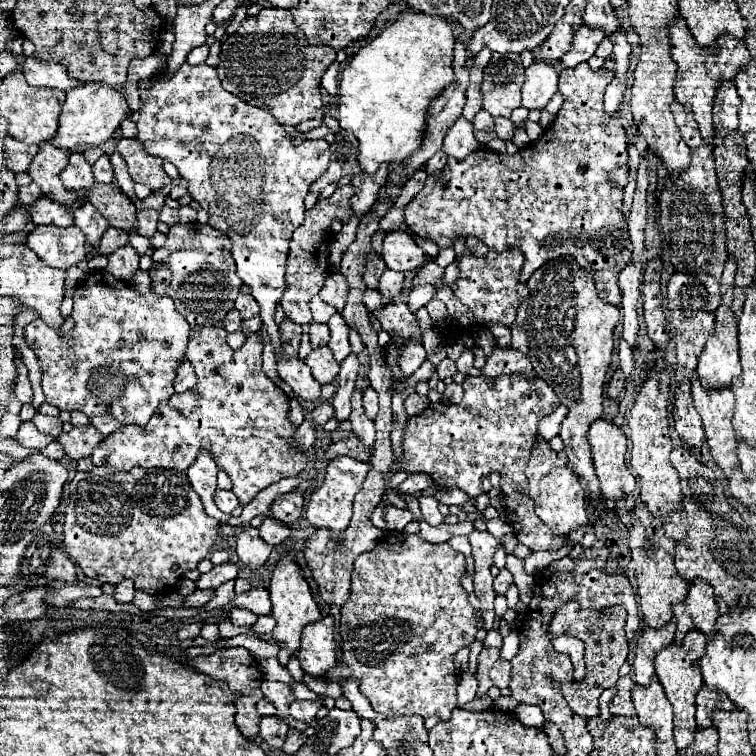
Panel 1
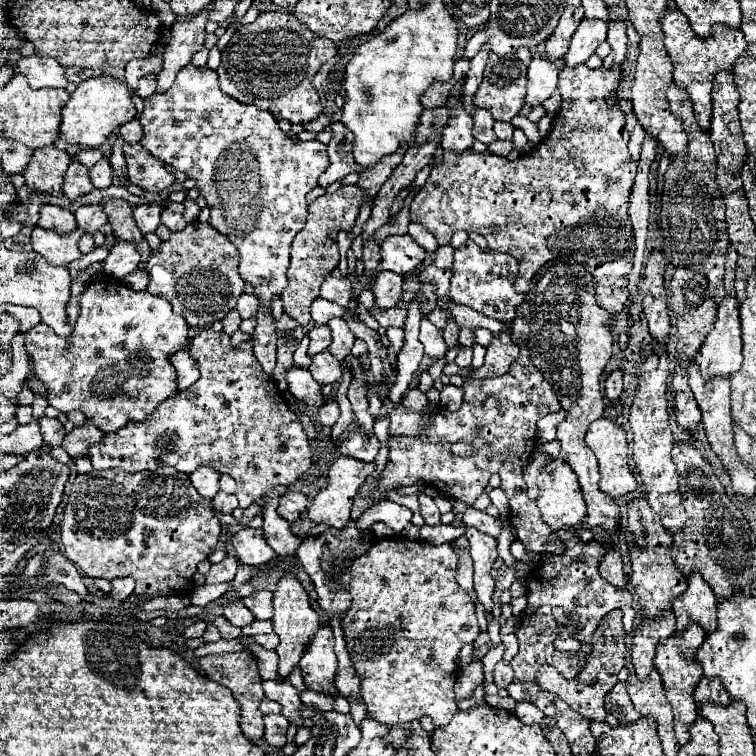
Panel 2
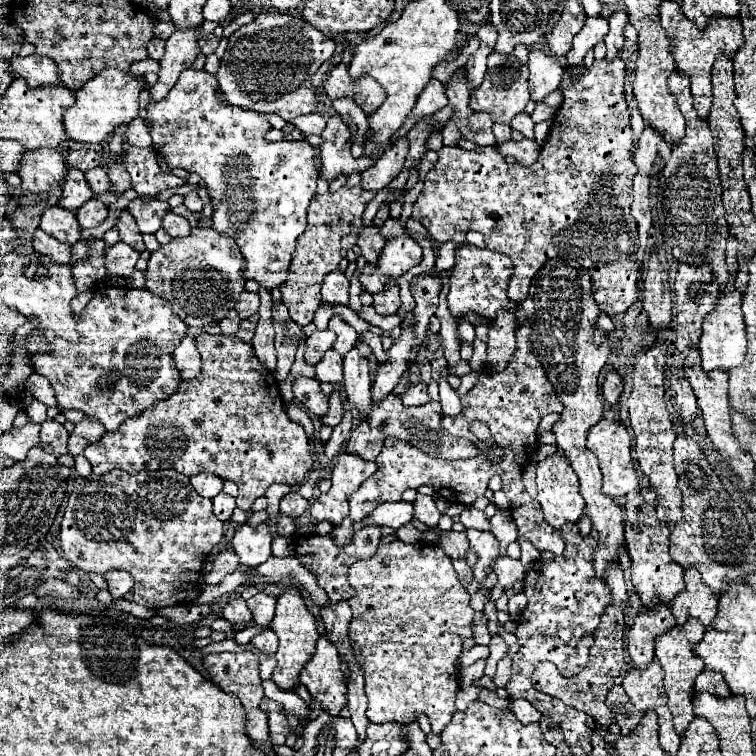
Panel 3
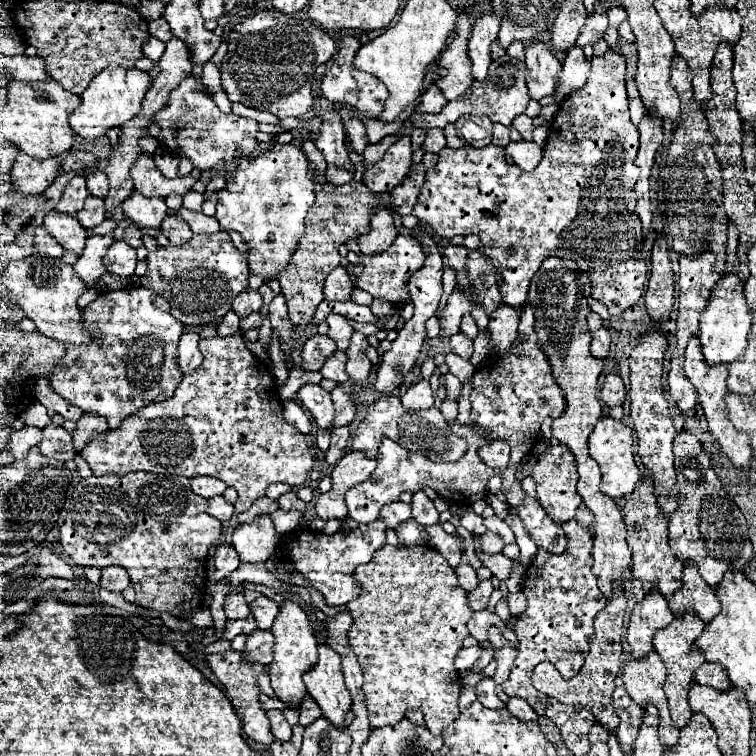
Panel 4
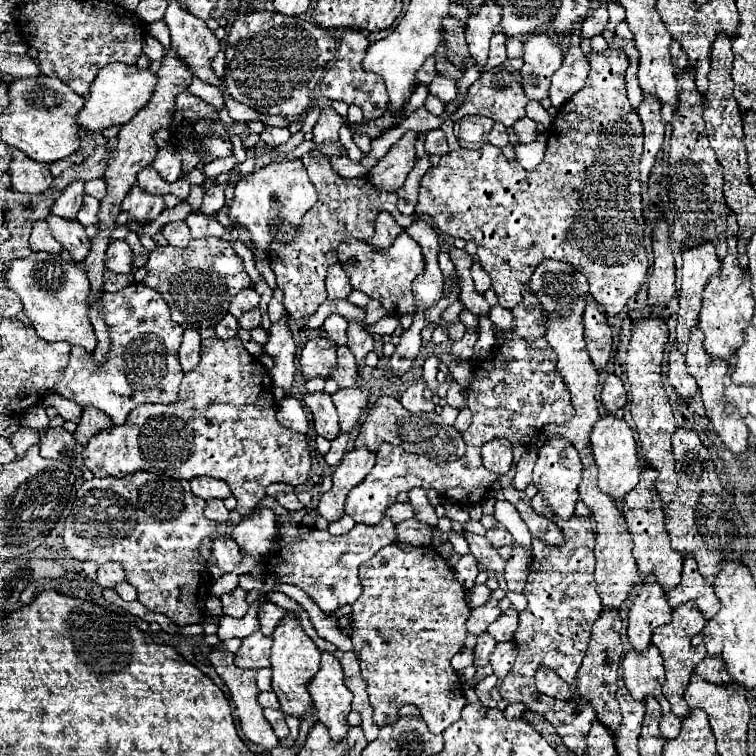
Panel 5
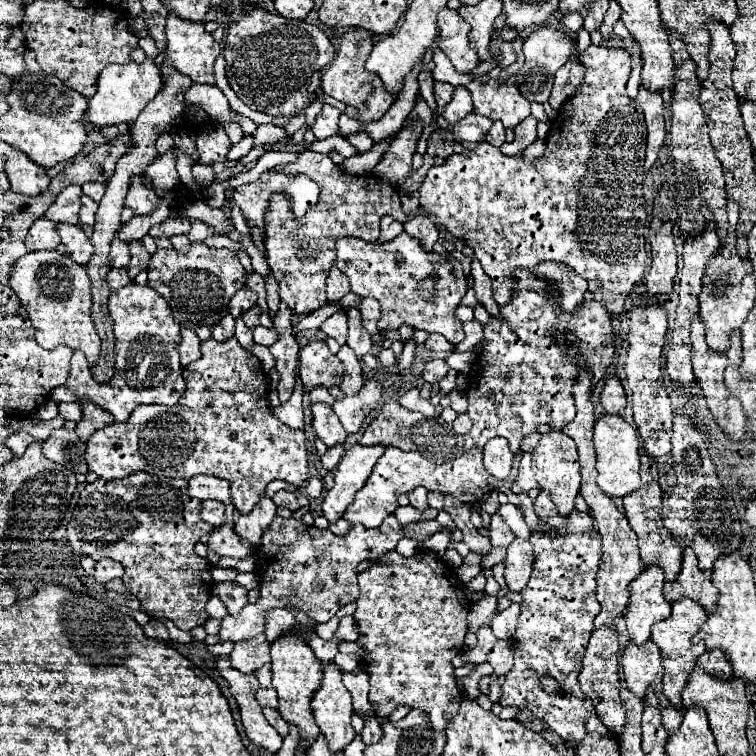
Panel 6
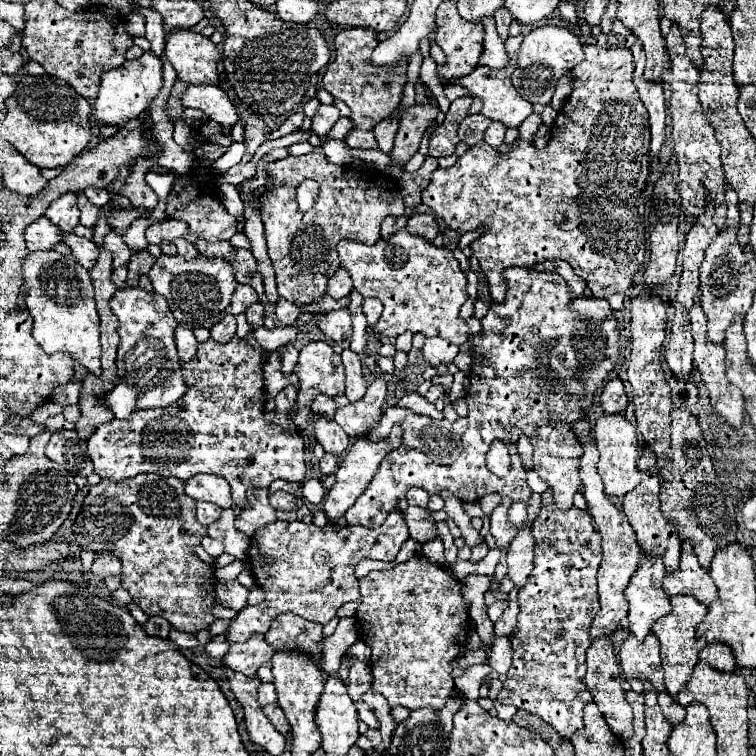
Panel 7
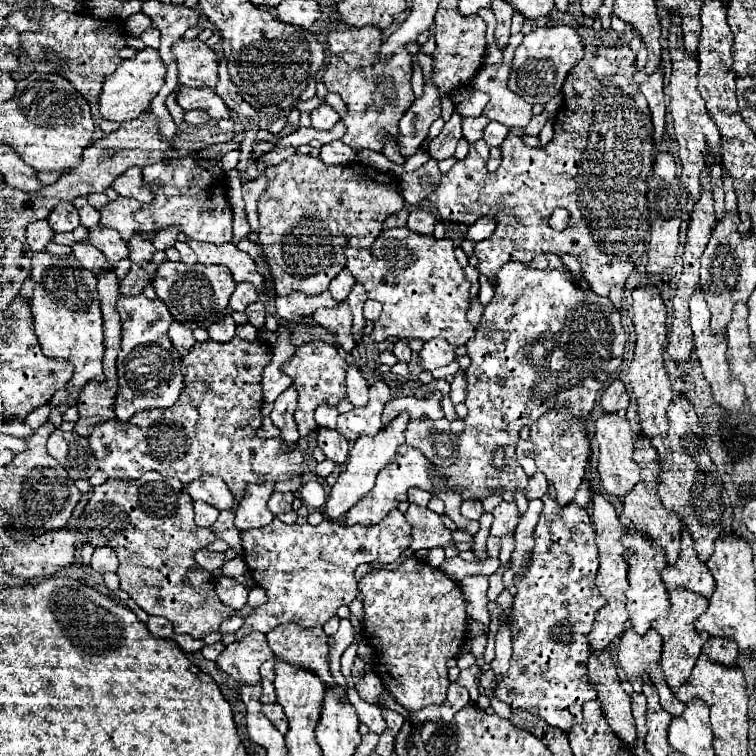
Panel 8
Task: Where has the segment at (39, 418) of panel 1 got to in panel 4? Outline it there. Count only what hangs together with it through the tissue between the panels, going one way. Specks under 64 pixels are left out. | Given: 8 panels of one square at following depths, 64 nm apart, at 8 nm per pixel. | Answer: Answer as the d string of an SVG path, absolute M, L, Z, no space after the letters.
M50 424L48 428L42 430L42 442L40 442L40 452L48 458L56 458L60 462L74 460L78 456L74 444L72 444L72 434L66 432L62 426Z

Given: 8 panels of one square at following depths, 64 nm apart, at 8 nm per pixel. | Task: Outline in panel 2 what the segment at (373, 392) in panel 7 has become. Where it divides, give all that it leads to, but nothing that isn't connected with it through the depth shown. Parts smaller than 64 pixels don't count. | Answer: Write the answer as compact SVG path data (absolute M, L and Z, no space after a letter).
M334 398L328 400L328 404L324 404L324 408L320 408L318 412L318 422L324 424L324 426L334 426L336 420L340 416L340 410L338 410L338 402Z

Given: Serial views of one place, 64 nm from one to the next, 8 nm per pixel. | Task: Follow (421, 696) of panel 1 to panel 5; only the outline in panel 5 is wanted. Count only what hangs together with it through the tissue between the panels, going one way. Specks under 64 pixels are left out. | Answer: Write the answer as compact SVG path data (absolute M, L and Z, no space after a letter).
M396 544L382 548L376 556L364 562L360 566L358 578L362 584L362 594L352 604L352 644L360 660L362 678L368 682L374 722L378 726L390 724L398 718L396 714L400 706L414 704L426 720L430 732L442 734L452 722L460 718L460 710L466 704L460 678L450 664L450 658L464 648L464 640L468 636L466 620L470 616L470 608L466 604L466 592L462 584L454 578L454 570L446 564L446 560L430 546L402 552Z

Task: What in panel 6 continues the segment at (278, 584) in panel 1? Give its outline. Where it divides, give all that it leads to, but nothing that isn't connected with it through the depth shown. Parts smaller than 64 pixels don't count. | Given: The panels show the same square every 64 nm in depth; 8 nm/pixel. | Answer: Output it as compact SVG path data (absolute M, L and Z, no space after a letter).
M284 636L272 644L272 684L278 692L280 702L278 710L288 724L294 724L298 728L304 752L320 734L320 728L316 726L310 708L312 694L320 688L320 682L322 682L322 664L314 656L312 648L300 636Z

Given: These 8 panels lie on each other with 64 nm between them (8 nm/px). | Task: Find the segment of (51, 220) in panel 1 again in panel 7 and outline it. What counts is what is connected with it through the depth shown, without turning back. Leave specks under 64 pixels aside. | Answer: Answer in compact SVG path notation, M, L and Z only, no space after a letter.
M70 232L70 234L64 234L64 242L70 246L72 254L78 258L78 262L80 262L86 270L90 270L90 268L98 262L100 252L98 252L98 248L96 248L94 242L90 242L90 240L86 240L86 238L80 238L80 236L72 234L72 232Z

